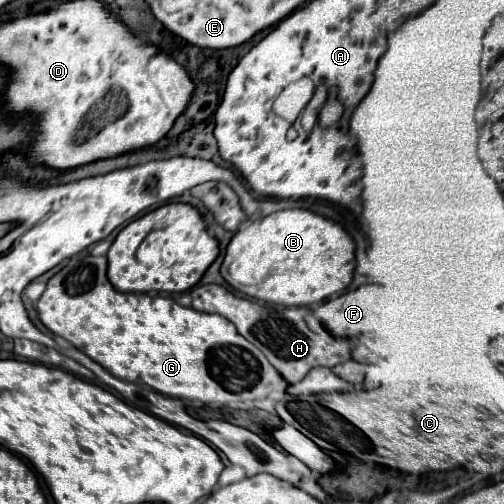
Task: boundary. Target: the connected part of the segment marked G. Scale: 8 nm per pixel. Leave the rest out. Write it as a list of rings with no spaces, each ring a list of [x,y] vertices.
[[[88,250],[72,256],[66,266],[48,280],[38,300],[42,324],[114,376],[128,382],[142,380],[172,398],[228,404],[286,392],[288,384],[282,376],[230,320],[180,306],[172,298],[152,298],[149,292],[118,292],[114,286],[110,286],[110,292],[92,292],[94,284],[106,284],[106,270],[106,256],[92,256]]]

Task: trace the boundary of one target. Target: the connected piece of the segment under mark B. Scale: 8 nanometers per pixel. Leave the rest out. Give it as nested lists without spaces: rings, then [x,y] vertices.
[[[292,208],[274,212],[270,216],[264,216],[262,220],[254,220],[244,230],[240,228],[226,248],[220,274],[234,290],[250,298],[278,306],[310,306],[344,292],[354,278],[354,268],[356,244],[342,224],[310,210]]]

